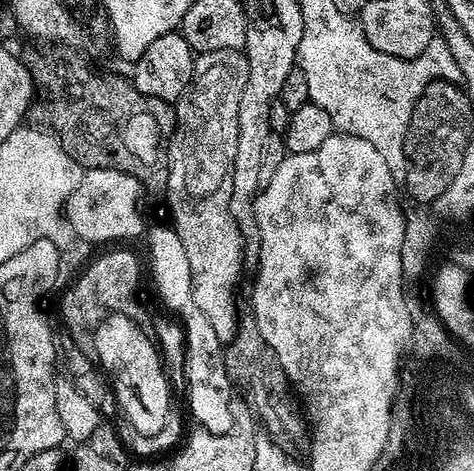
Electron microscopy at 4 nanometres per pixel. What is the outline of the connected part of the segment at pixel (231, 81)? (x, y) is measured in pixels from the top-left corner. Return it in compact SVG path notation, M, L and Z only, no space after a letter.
M219 49L218 51L200 52L193 62L191 81L188 82L187 88L177 99L174 111L177 115L176 125L173 129L173 136L169 140L169 186L167 196L169 195L169 211L173 214L171 225L175 233L179 233L179 241L183 241L184 249L187 253L187 262L191 265L191 285L195 293L195 301L207 317L207 322L215 328L215 337L219 337L222 345L226 345L235 338L239 320L237 313L237 295L233 290L237 287L237 274L243 271L243 244L241 234L231 217L229 202L231 201L231 177L235 174L235 145L239 142L239 97L243 93L243 85L247 85L247 73L249 72L249 62L245 59L244 50L232 51L231 49Z

